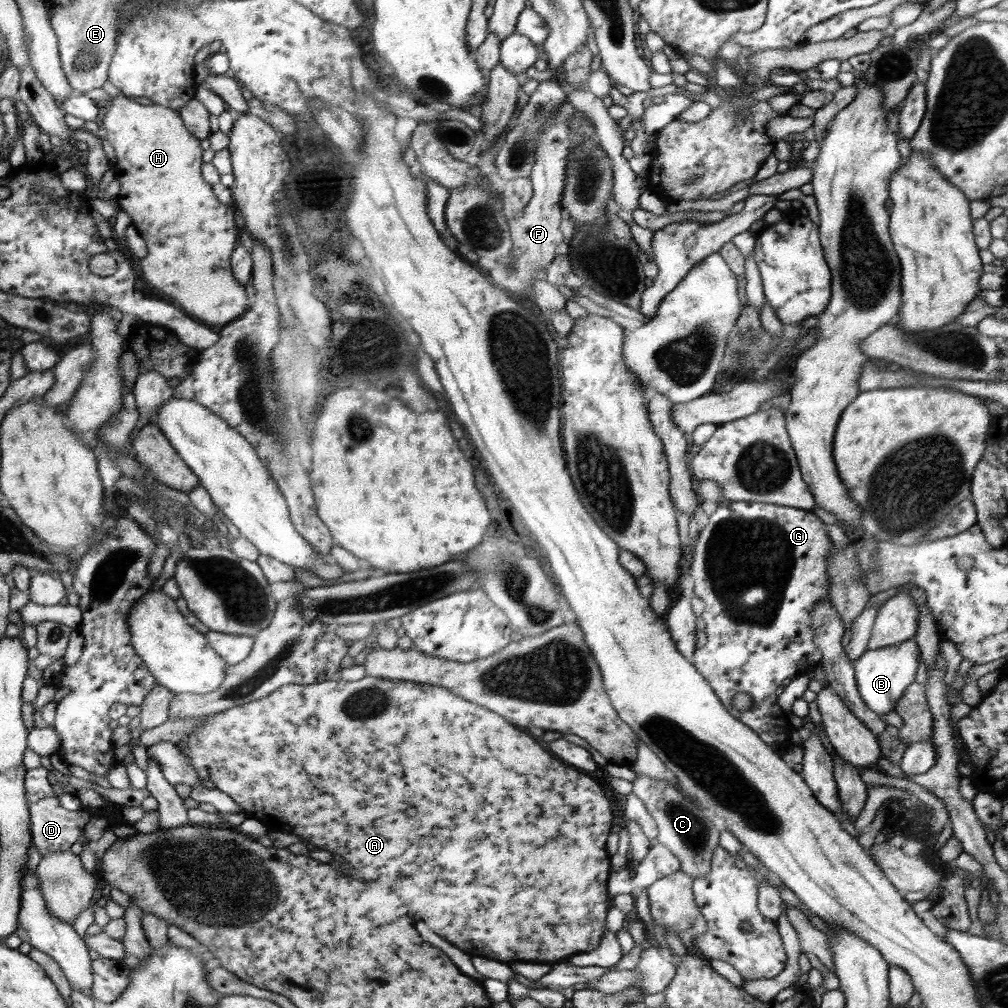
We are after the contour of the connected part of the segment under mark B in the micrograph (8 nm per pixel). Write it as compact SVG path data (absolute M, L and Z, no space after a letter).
M914 639L874 650L866 649L854 665L856 684L862 700L880 716L895 711L905 688L916 680L919 648Z

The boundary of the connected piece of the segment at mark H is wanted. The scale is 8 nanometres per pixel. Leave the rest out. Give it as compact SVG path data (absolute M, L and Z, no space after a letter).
M120 93L118 96L111 98L109 103L104 105L103 114L99 119L101 128L107 131L105 139L112 145L115 150L116 158L114 162L114 172L117 179L120 181L121 187L119 195L117 196L117 204L121 210L128 213L131 218L131 224L134 228L140 232L140 236L145 240L147 244L146 256L140 259L140 266L142 268L143 278L146 278L156 290L160 290L162 294L174 298L174 302L180 304L182 310L195 318L198 322L211 326L215 329L221 329L226 324L238 318L241 314L244 314L251 305L252 297L248 296L246 286L242 286L234 278L234 273L231 267L231 254L234 252L236 245L239 242L240 236L240 221L238 220L238 214L234 204L222 204L217 196L214 194L212 185L204 181L202 178L200 168L202 168L202 148L200 147L200 141L192 133L188 132L184 127L180 113L174 109L162 106L162 105L142 105L135 102L129 97Z

